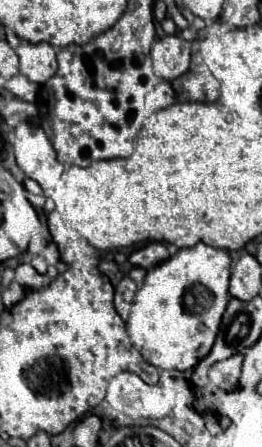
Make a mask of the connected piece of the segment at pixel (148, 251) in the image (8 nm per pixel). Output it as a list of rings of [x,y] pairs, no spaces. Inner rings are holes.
[[[149,242],[131,254],[131,262],[145,270],[157,266],[157,262],[165,262],[165,258],[169,258],[169,250],[163,242]]]

